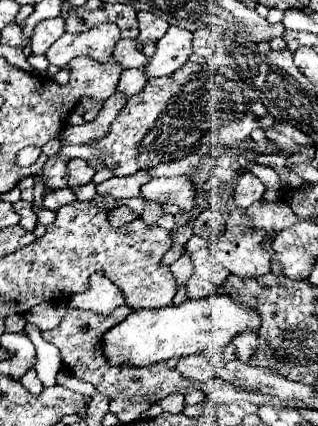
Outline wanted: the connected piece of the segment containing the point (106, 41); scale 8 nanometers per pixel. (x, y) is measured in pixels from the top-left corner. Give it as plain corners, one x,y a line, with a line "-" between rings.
104,22
80,34
62,34
48,48
46,58
58,68
66,68
68,62
76,56
92,56
98,62
108,62
118,40
120,28
116,28
116,24

